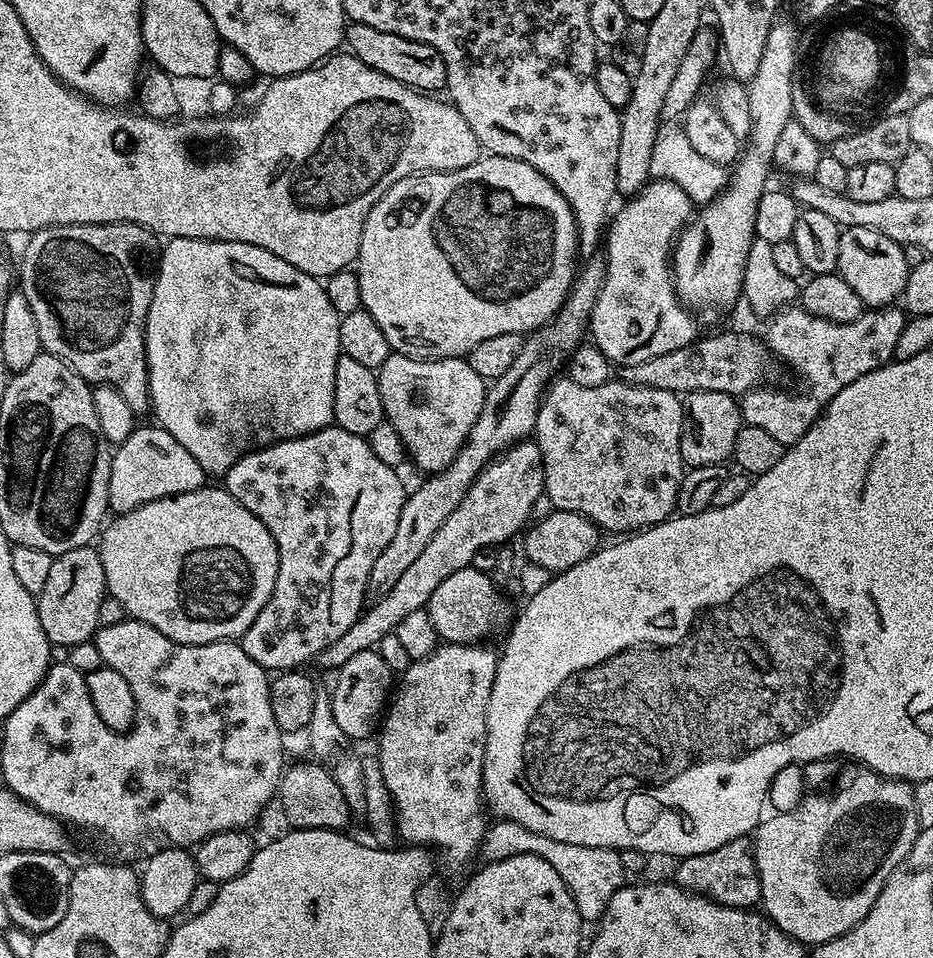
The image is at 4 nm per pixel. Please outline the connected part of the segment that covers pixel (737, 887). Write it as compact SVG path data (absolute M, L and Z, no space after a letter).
M747 839L731 840L718 850L706 850L706 854L685 856L676 868L675 883L697 896L706 896L716 904L731 908L755 909L760 904L760 879L756 869L754 848Z

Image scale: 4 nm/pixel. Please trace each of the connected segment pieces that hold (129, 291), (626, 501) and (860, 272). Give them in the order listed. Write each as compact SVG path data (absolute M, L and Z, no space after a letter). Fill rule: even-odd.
M59 224L53 228L43 228L27 237L28 245L24 248L24 257L18 260L18 288L26 294L26 302L30 302L30 310L34 310L34 319L38 322L38 338L42 338L42 349L47 355L57 356L88 381L89 385L109 384L126 402L130 410L137 414L149 411L152 399L148 385L148 359L146 358L146 342L144 341L144 323L152 301L152 285L154 283L154 252L148 243L154 240L153 233L140 224Z
M567 374L561 375L561 380L559 378L553 379L544 390L534 429L534 443L544 453L544 496L546 500L552 503L551 507L553 509L561 512L582 514L605 533L620 532L616 534L632 534L637 530L651 528L653 524L661 524L662 521L669 519L676 512L678 486L682 482L686 471L682 450L680 449L683 417L684 405L681 397L670 390L632 385L624 383L620 378L608 380L602 386L578 386L578 382L574 382Z
M866 226L841 231L835 271L869 309L895 305L903 297L908 269L903 247L886 238L886 234L878 234L878 230L870 230Z

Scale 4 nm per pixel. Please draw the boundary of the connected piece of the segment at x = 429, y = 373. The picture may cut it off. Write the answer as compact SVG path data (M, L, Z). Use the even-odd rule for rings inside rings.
M389 354L378 370L378 379L384 415L404 443L407 459L413 460L424 474L440 472L450 466L450 462L454 462L458 450L466 442L474 422L478 422L478 414L482 414L486 382L478 374L474 374L474 366L470 366L464 358L419 360L413 356Z

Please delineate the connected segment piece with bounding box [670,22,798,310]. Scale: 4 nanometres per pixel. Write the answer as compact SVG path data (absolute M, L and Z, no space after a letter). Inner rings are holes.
M777 22L773 24L770 34L766 38L766 50L762 50L762 62L758 65L758 74L747 85L750 98L750 118L752 129L746 141L747 147L741 151L734 167L730 172L730 179L724 185L724 191L715 200L707 201L703 205L704 213L685 224L676 238L672 250L670 267L672 270L672 284L676 287L676 297L689 310L696 308L728 308L735 300L739 301L744 286L744 271L746 270L746 254L750 254L752 241L756 239L754 230L754 214L762 194L766 191L764 184L768 180L768 168L774 158L774 142L782 135L786 122L793 119L792 115L792 87L797 79L798 57L796 58L796 28L792 24Z

